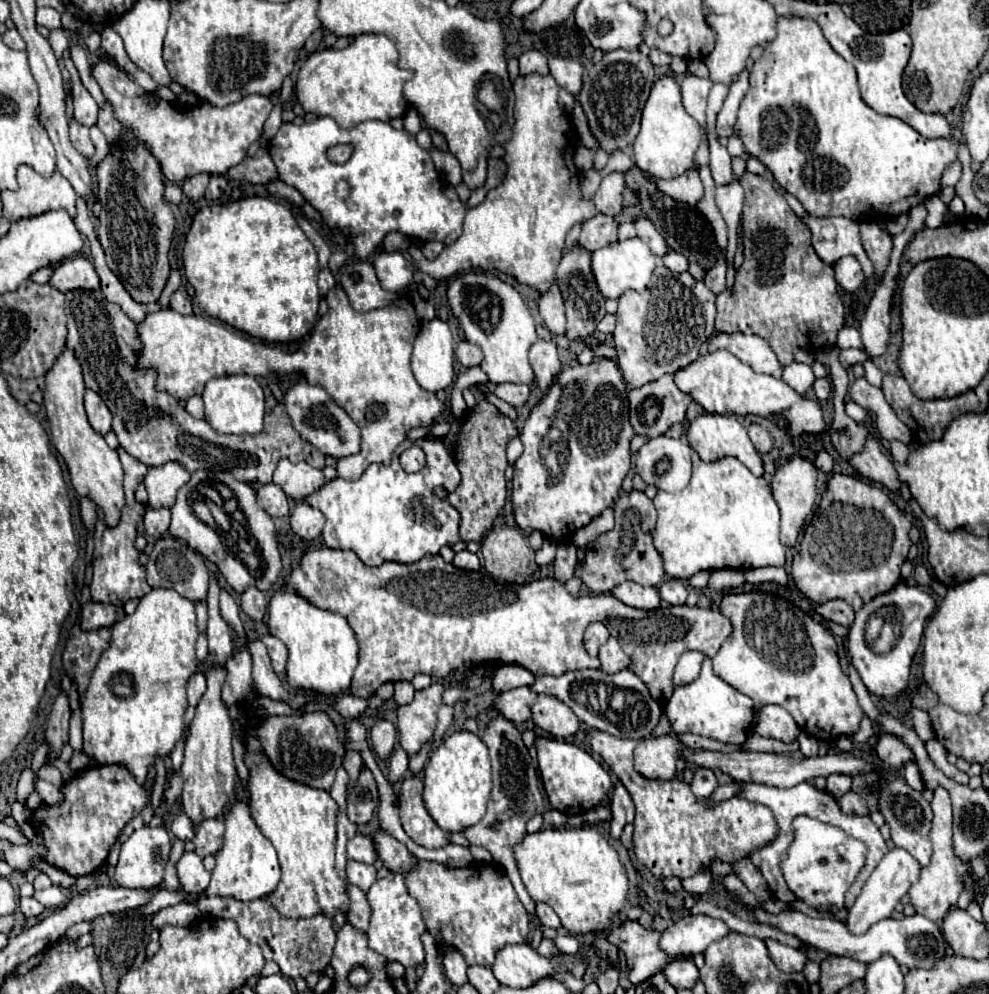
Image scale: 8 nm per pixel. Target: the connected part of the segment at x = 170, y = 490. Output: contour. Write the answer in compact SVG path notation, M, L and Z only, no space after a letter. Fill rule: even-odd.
M177 461L163 463L159 467L149 467L149 473L143 479L143 485L149 493L149 507L171 507L177 489L189 481L189 471Z

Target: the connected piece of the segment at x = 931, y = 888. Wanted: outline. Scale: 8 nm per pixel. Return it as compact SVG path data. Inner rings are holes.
M937 787L933 791L933 801L931 801L931 809L933 809L933 827L931 827L931 843L933 843L933 855L931 855L931 863L927 867L921 869L921 875L919 875L919 881L911 887L909 895L911 895L911 901L913 901L913 907L917 913L929 917L931 921L941 921L949 907L953 903L957 903L961 891L963 891L963 885L959 881L959 877L969 869L967 865L963 865L955 855L953 855L953 843L951 843L951 799L949 799L949 793L947 789L943 787Z

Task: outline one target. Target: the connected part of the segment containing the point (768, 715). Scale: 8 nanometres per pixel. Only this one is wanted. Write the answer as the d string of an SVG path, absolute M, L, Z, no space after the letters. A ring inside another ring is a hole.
M765 705L755 711L753 731L761 737L771 737L781 741L793 741L801 733L793 717L779 705Z

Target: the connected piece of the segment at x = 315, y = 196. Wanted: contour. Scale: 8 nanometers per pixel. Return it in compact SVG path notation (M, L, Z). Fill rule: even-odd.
M331 117L311 123L283 123L267 147L277 175L295 187L323 217L331 233L341 233L353 243L357 259L367 259L389 231L399 231L417 241L441 241L451 245L461 235L465 205L451 201L441 189L441 177L431 155L421 149L413 135L393 129L383 121L363 121L353 129L341 129ZM339 143L353 145L349 161L343 165L327 159L327 149Z

